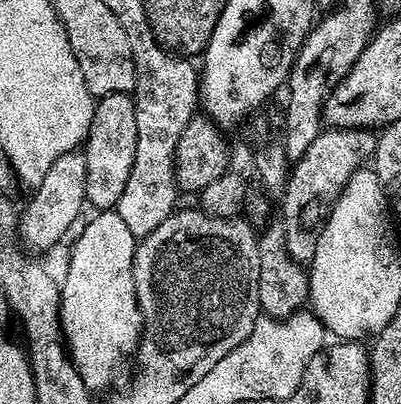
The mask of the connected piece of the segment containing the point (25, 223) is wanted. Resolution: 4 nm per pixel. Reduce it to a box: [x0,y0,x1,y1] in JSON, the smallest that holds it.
[19,149,87,251]

